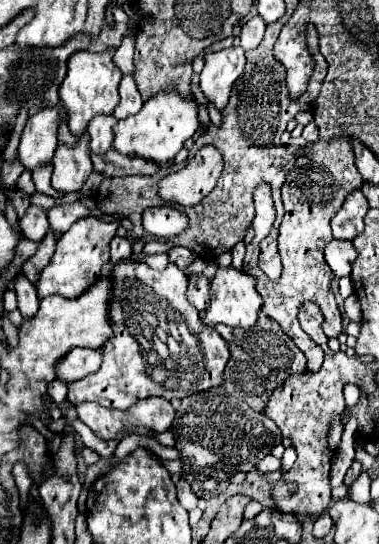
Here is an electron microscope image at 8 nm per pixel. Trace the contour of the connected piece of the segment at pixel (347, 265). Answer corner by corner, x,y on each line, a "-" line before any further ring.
331,240
325,248
325,260
337,278
343,278
351,272
355,258
357,250
351,240

